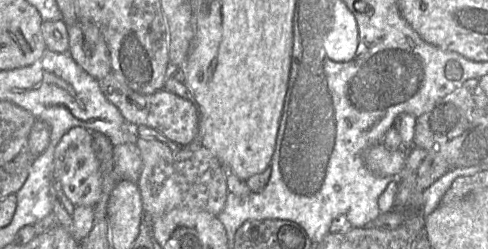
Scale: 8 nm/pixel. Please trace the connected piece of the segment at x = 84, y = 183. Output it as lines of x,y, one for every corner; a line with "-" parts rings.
73,127
61,137
54,151
54,176
75,207
94,207
101,197
102,186
99,162
92,147
90,131

